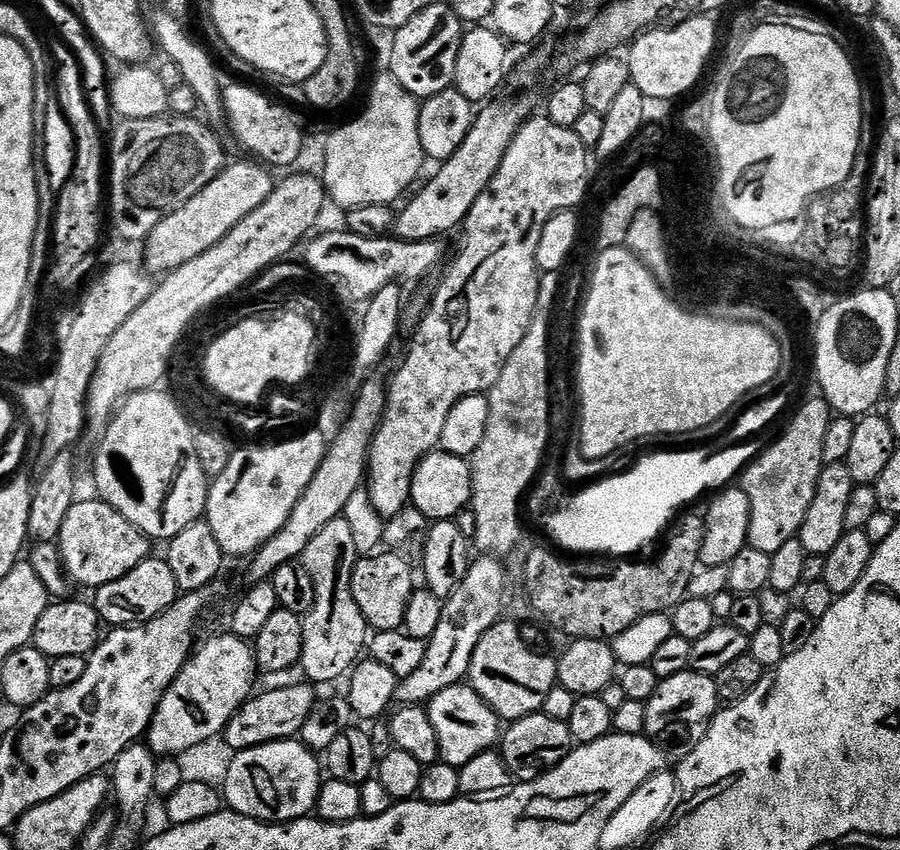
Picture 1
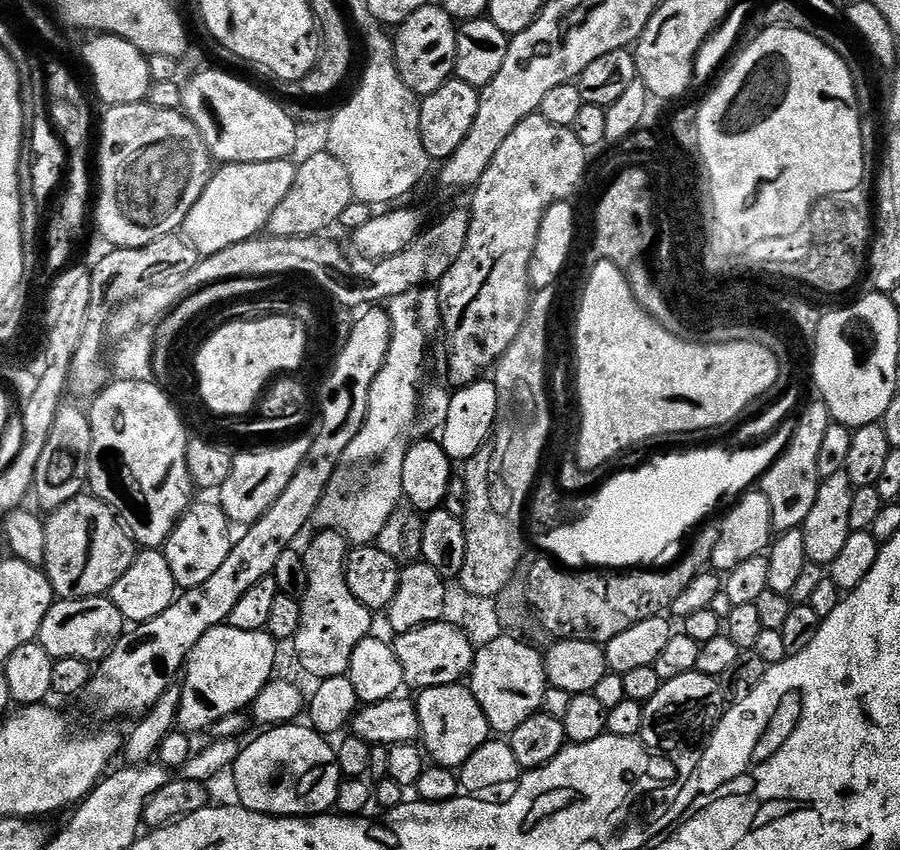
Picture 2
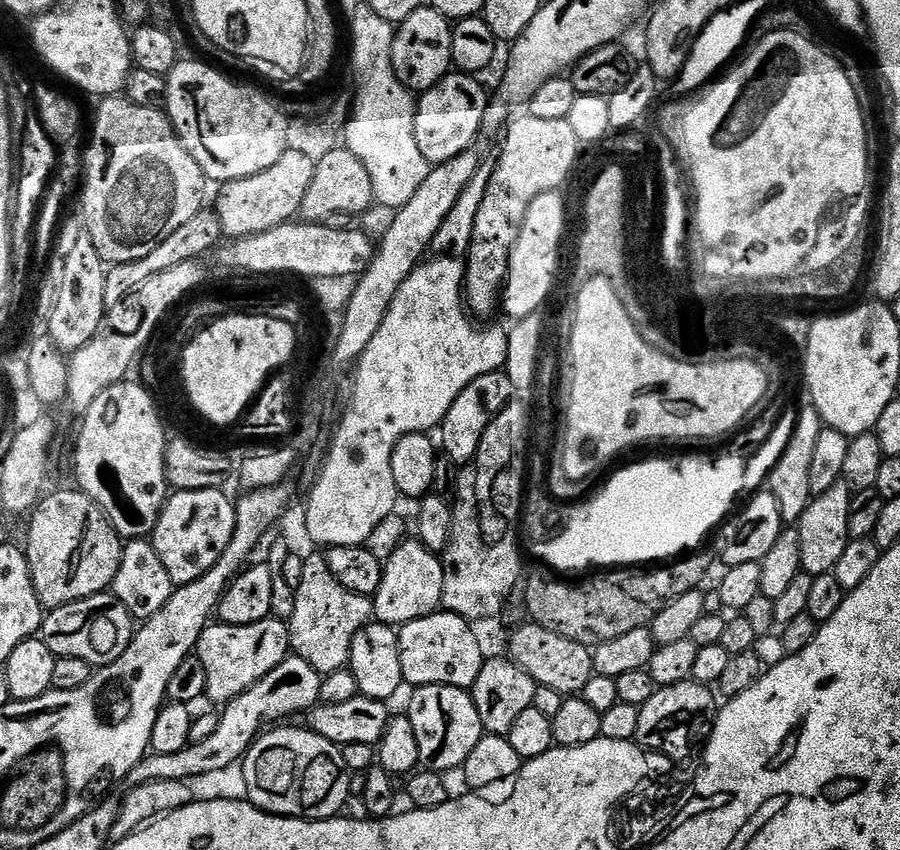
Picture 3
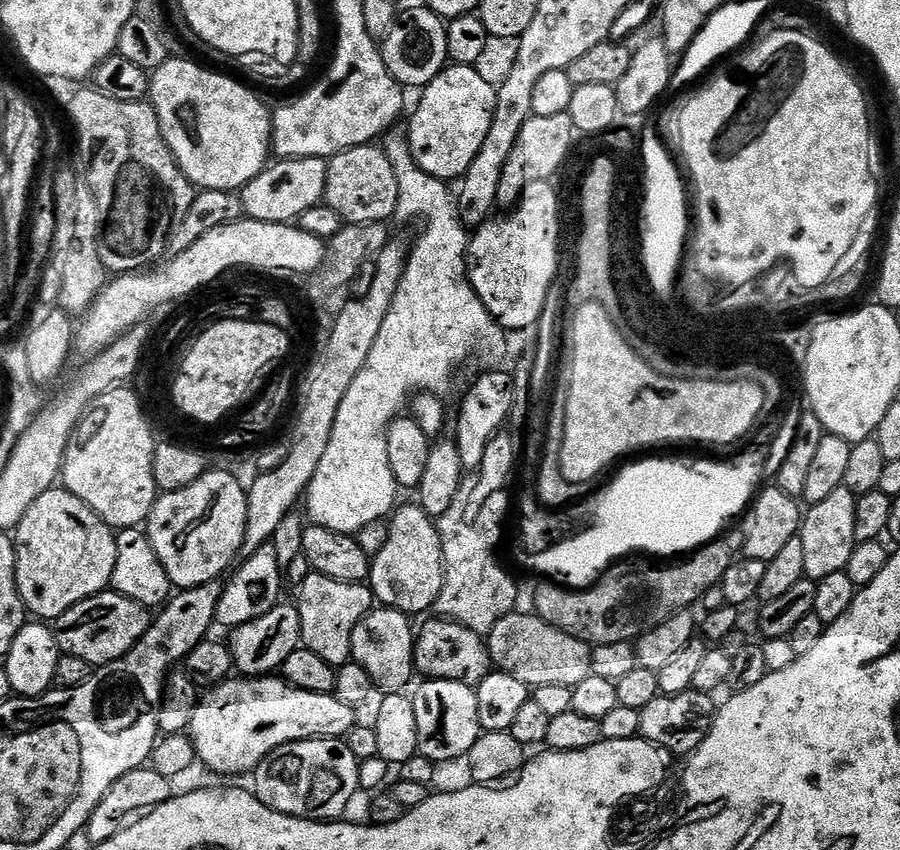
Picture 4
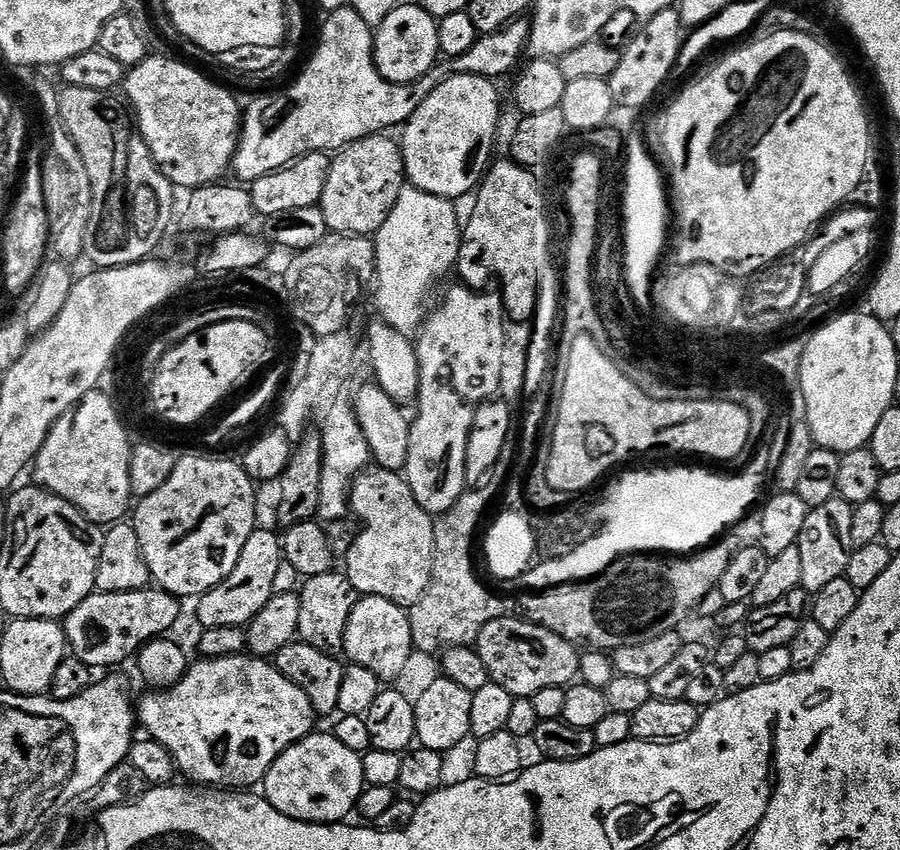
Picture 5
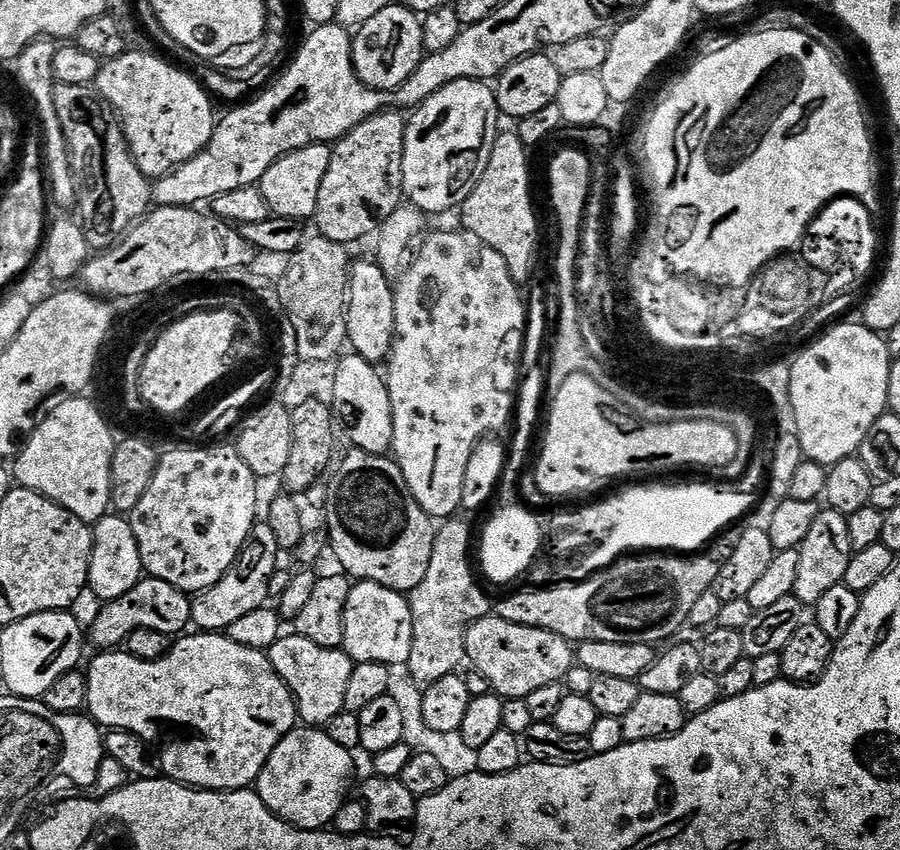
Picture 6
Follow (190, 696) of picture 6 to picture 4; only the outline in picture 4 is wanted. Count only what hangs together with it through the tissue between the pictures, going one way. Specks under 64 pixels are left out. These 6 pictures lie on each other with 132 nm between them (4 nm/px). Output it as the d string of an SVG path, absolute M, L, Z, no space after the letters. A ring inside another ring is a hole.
M275 675L251 678L228 678L223 683L207 689L197 699L196 709L190 718L187 735L191 737L196 759L220 776L240 776L243 772L255 773L256 767L270 753L299 740L334 740L347 737L351 728L357 727L357 709L338 702L332 692L311 692L295 688L283 678Z

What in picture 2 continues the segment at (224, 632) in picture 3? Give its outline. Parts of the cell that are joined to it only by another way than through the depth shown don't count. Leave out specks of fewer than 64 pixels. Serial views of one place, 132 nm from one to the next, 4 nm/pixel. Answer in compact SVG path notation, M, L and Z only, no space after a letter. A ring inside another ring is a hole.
M222 623L216 628L211 628L204 637L192 648L188 659L182 669L184 685L179 685L180 704L177 706L175 727L185 734L211 729L222 718L237 715L241 710L247 709L257 694L273 679L272 667L276 664L277 641L267 630L251 632L250 630L238 630L228 623Z

